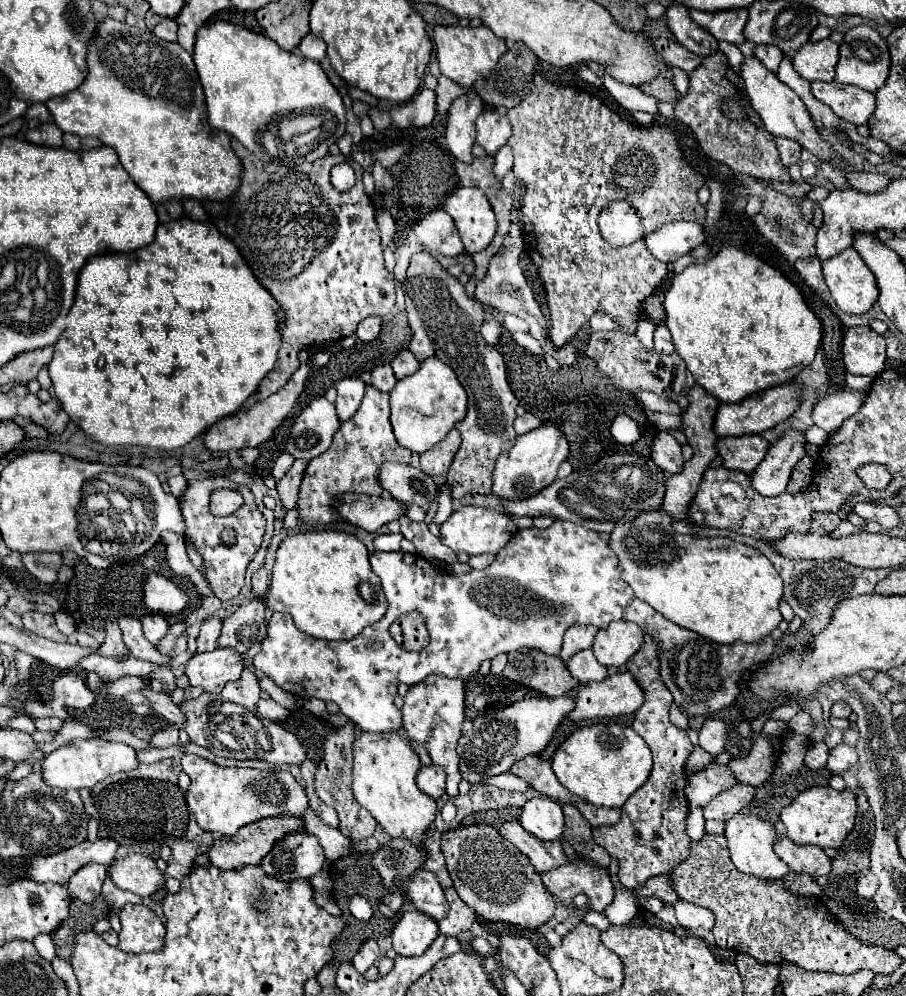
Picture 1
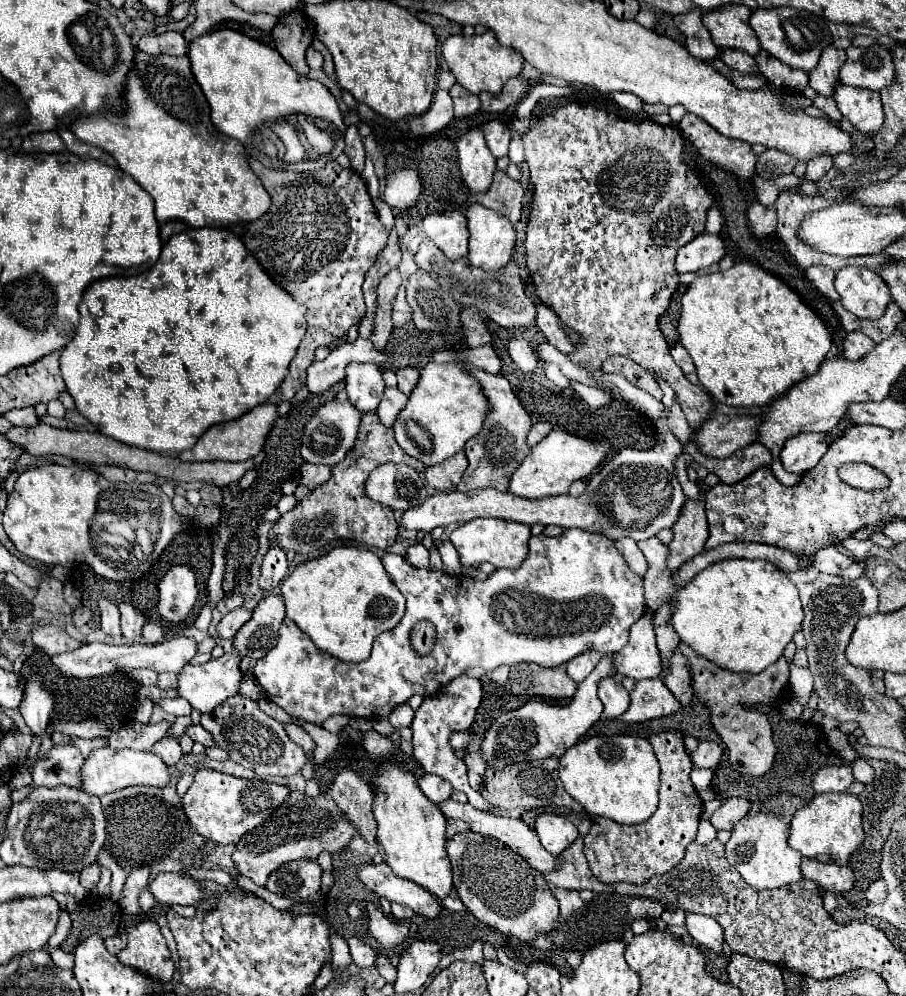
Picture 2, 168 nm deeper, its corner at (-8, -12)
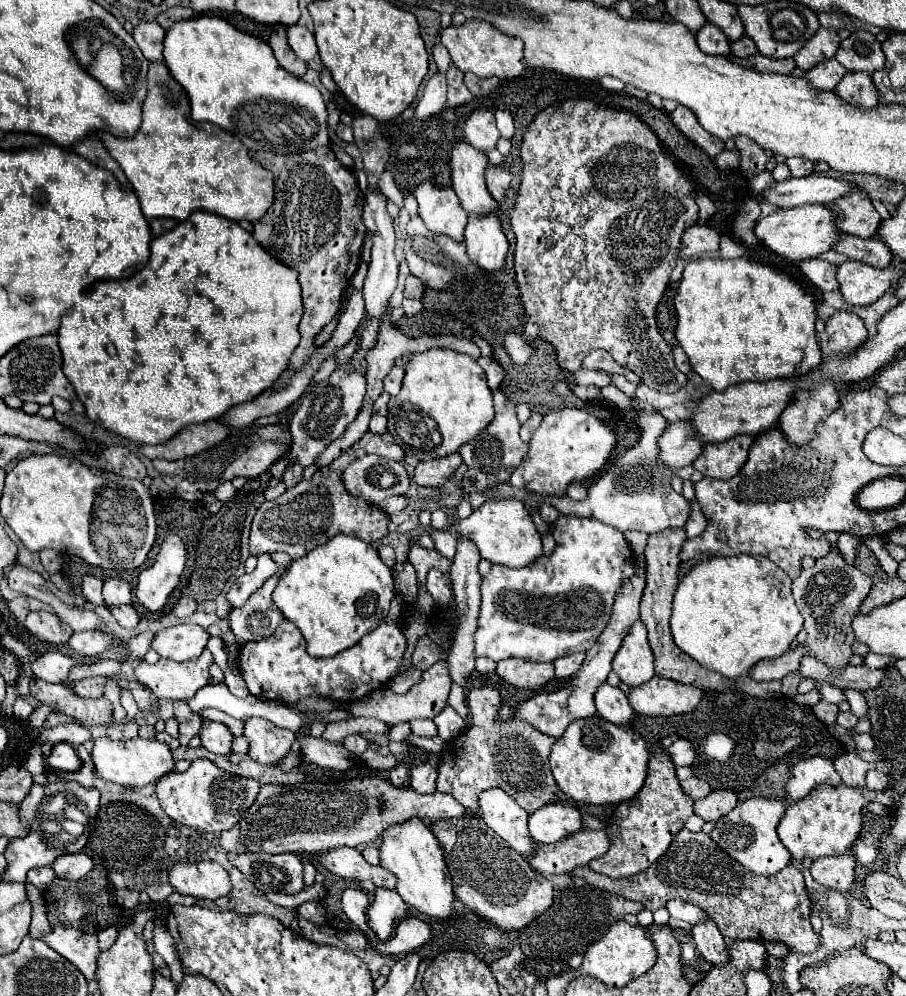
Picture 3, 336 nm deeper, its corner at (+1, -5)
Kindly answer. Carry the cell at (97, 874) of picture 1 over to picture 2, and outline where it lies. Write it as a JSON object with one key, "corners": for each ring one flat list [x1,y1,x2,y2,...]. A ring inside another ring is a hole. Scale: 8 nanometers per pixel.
{"corners":[[91,863,89,867,85,867,85,869,81,871,81,875,79,875,79,881,81,881,81,885,83,885,87,891,91,891,91,889,97,885,97,881,99,881,99,865,97,865,97,863]]}

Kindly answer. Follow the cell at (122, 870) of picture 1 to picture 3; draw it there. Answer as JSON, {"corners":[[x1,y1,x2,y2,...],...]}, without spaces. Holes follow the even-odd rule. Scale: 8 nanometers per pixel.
{"corners":[[178,862,170,868,168,882,174,892,198,900,216,900,230,894,228,872,216,862]]}

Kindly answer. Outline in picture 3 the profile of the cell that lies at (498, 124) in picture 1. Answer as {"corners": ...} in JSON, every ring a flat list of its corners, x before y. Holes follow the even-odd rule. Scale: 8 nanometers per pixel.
{"corners":[[488,108,474,110,464,124,464,140,482,152,490,152,496,148,500,132,496,128,494,112]]}

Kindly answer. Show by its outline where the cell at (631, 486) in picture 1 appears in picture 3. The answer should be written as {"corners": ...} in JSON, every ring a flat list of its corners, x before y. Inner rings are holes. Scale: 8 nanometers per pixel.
{"corners":[[660,412,639,413,638,425,641,427,640,440,634,448,626,450,616,460,608,460,600,476,592,480,588,486,588,494,584,500,572,500,570,496,540,496,540,494,528,494,526,490,516,490,510,484,496,484,482,494,490,500,520,500,520,502,536,502,536,504,550,504,554,506,562,516,574,516,574,518,596,518,608,526,614,526,616,530,628,532,660,532,664,528,676,528,684,526,688,520,688,500,682,494,676,494,670,486,672,470,668,466,660,466,656,462,656,438,664,434,668,420]]}

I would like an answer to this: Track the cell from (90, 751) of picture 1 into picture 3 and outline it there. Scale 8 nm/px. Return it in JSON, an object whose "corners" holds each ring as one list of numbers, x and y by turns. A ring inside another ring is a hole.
{"corners":[[96,738,94,748,92,748,92,760,94,760,94,772,96,776,120,784,120,786,148,786,156,784,162,776,174,770,174,760,172,752,166,744,158,740,144,740,144,738,134,738,134,740,108,740,108,738]]}

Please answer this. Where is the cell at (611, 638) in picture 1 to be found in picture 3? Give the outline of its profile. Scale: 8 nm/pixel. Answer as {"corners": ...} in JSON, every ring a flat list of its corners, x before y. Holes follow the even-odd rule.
{"corners":[[636,620,612,660,612,670,628,686,640,686,654,676,654,654,646,634,646,626]]}

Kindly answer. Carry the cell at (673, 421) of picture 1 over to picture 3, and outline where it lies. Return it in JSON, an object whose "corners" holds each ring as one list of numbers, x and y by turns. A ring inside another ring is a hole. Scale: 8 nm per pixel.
{"corners":[[734,436,720,444,712,442,704,446,702,456,692,466,708,478,728,480,736,476,744,466,752,442,754,442,752,436]]}

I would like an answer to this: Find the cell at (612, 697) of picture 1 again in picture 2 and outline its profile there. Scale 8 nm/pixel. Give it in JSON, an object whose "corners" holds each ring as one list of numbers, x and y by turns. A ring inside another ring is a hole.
{"corners":[[661,679,639,681,631,691,631,707,621,715,621,721,641,723,671,715,677,709,681,709,681,701,673,697]]}

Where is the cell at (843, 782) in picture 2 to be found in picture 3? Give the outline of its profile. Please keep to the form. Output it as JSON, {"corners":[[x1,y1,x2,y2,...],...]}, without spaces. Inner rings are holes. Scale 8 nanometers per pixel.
{"corners":[[812,756,812,758,798,762,792,768,792,778,786,784,788,798,800,800,818,784,830,784,830,786,840,784,840,776,836,774,834,762,830,758]]}

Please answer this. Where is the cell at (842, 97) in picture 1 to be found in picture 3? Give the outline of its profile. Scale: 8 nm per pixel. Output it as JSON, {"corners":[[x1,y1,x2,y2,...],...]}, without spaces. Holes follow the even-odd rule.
{"corners":[[864,72,844,74,844,78,838,82,834,92,842,98,842,102,852,104,860,110,868,110,868,108,874,108,878,104,876,88,872,84,872,78]]}

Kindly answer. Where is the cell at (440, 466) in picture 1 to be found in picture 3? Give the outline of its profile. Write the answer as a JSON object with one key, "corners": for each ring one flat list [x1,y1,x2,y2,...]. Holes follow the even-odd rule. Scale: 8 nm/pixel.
{"corners":[[450,454,438,460,428,460,420,462,414,468,414,482,418,486,442,486,450,478,450,474,462,464,460,454]]}

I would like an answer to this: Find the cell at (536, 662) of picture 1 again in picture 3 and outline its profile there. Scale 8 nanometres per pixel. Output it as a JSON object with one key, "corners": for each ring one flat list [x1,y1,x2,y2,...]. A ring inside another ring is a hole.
{"corners":[[508,658,498,662,496,674,516,688,536,688,554,678,554,664,536,664,522,658]]}

